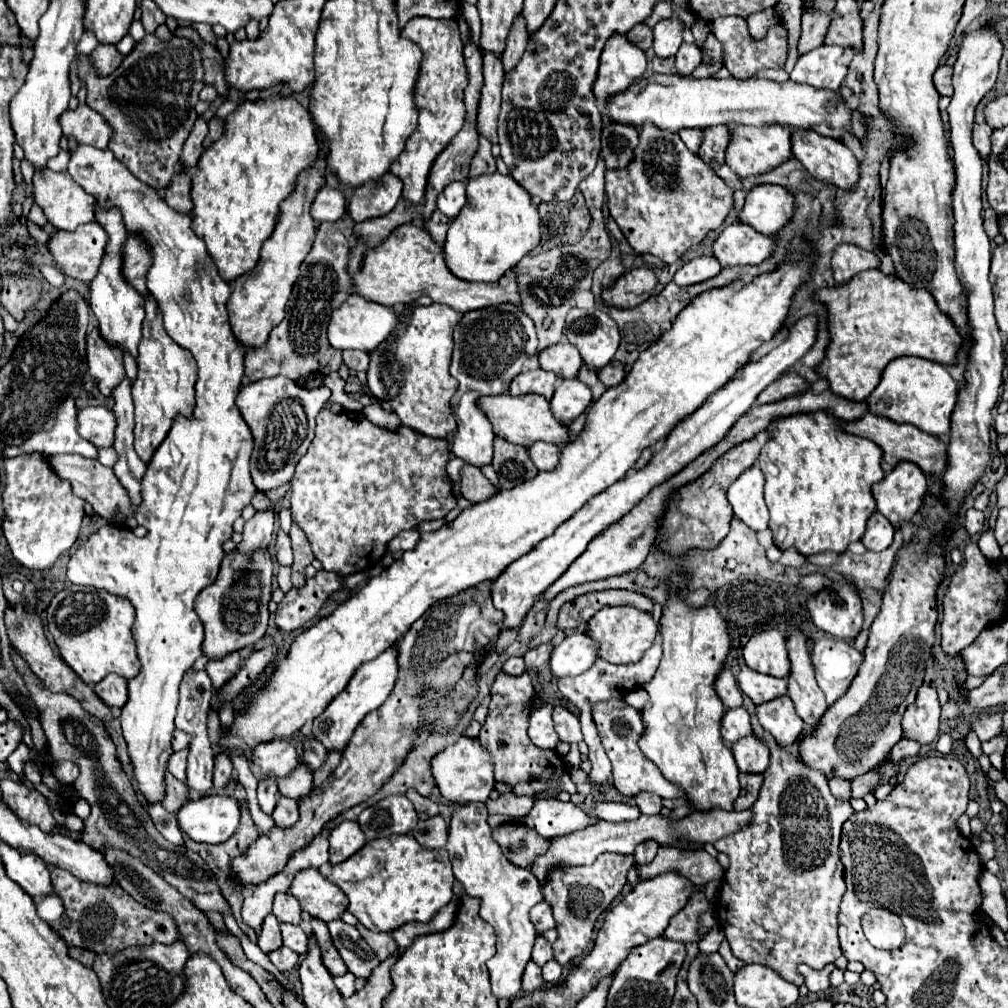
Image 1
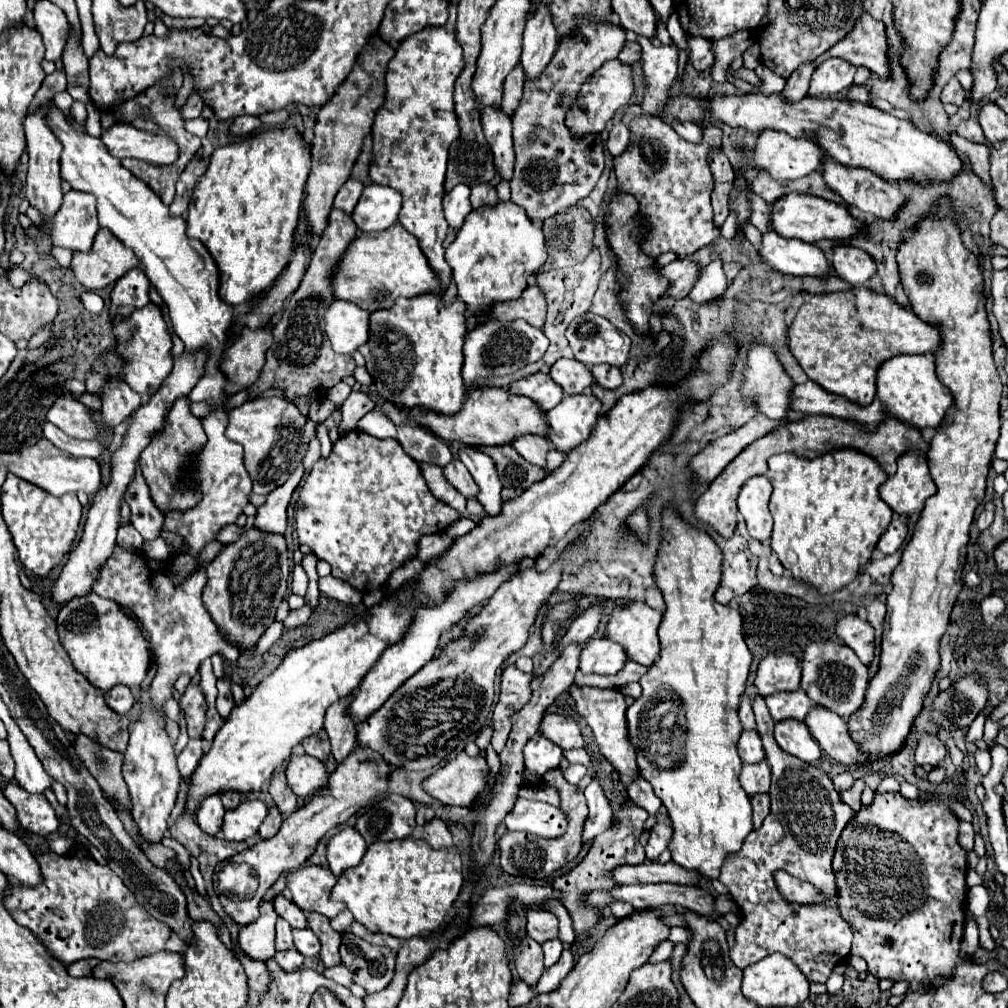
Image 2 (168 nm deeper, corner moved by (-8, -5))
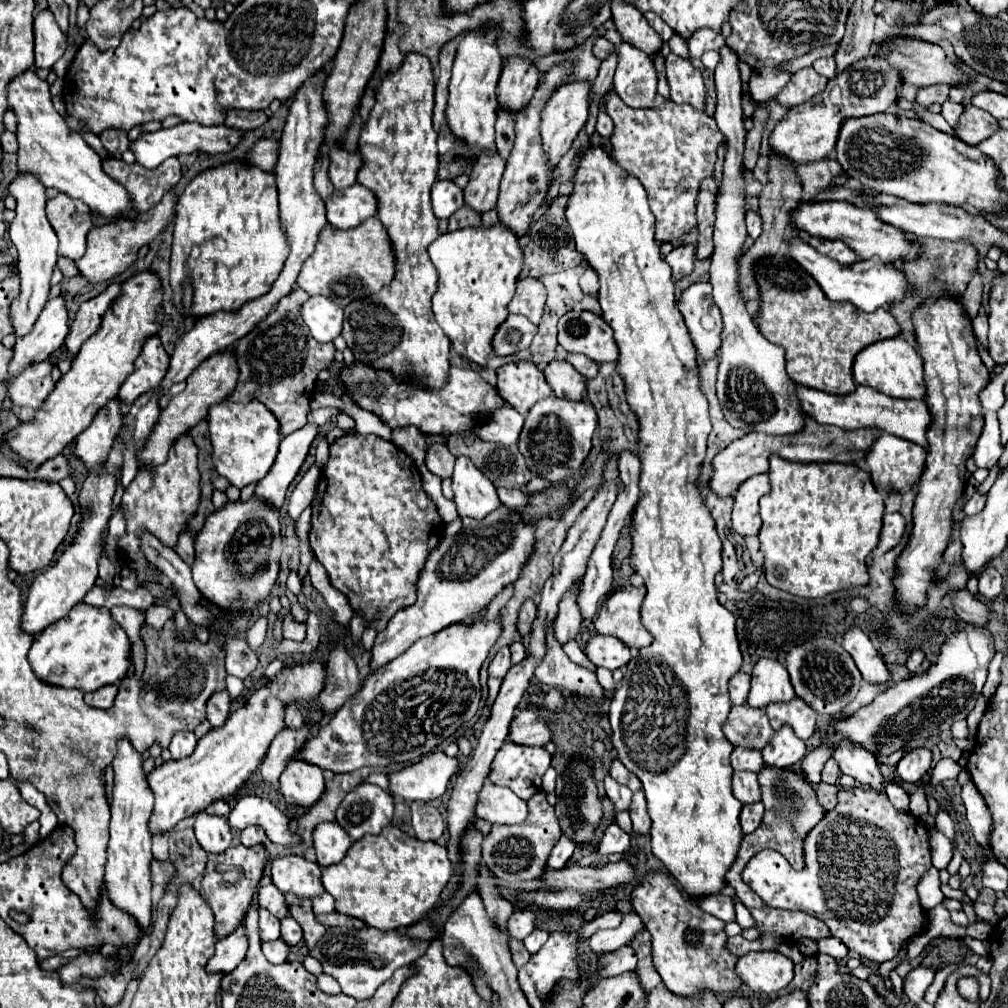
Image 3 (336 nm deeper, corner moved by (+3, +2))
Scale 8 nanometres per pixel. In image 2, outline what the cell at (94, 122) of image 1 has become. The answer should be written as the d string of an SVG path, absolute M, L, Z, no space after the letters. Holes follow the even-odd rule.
M113 125L111 129L103 131L103 143L107 145L109 153L117 159L133 157L139 161L147 161L149 165L171 165L179 159L179 147L171 137L147 133L135 129L133 125Z

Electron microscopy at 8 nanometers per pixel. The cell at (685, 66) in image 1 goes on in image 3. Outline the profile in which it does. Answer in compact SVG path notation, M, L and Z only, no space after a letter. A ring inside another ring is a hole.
M698 30L696 34L690 36L688 40L688 50L690 50L690 58L700 60L700 56L708 50L720 50L724 46L724 38L722 34L716 34L714 30Z

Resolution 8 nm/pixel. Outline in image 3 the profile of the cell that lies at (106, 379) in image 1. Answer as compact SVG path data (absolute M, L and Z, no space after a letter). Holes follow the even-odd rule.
M120 398L110 400L96 412L92 424L82 434L78 434L74 454L88 466L88 470L98 468L98 464L104 462L104 458L108 456L116 438L116 430L120 428L122 422L120 408L122 408Z

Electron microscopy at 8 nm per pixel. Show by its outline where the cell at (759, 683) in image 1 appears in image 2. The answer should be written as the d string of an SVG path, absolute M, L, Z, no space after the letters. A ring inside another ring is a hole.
M803 689L795 693L773 693L765 697L765 703L771 711L771 717L779 723L785 719L795 719L795 721L805 721L807 713L813 707L813 701L803 693Z

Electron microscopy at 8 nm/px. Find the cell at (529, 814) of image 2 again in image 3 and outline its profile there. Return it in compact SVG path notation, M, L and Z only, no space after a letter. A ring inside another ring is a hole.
M486 780L478 796L476 816L492 824L522 824L528 818L528 802Z

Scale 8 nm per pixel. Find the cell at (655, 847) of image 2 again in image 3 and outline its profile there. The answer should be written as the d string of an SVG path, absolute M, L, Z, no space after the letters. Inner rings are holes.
M636 792L636 794L634 794L632 804L630 804L630 818L632 818L632 824L634 824L634 832L636 832L636 834L646 836L646 834L650 832L652 822L650 822L648 810L646 810L644 792Z

